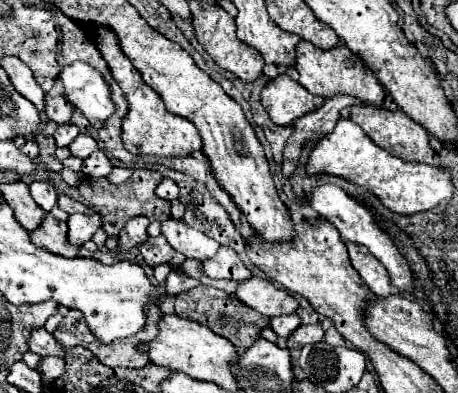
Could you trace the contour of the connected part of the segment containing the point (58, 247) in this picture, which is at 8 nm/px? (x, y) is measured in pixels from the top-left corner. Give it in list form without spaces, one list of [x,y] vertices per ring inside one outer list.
[[[50,213],[46,215],[44,223],[30,231],[30,239],[38,247],[46,247],[50,253],[62,255],[62,257],[78,257],[78,249],[74,245],[68,245],[68,227],[62,221],[56,221]]]

